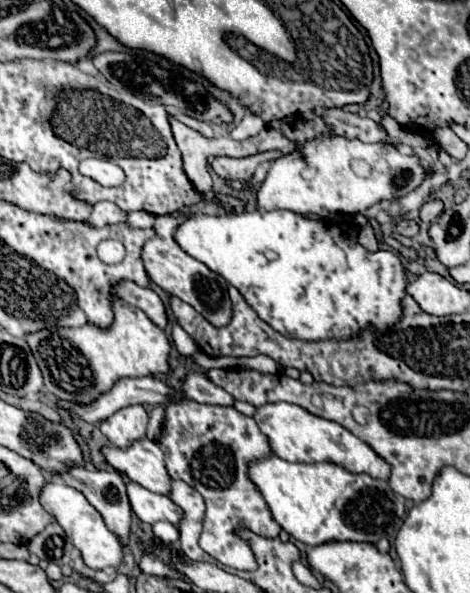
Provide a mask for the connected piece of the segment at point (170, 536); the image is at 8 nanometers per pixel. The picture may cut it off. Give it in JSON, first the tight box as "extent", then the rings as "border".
{"extent":[153,521,179,545],"border":[[[157,521],[157,523],[153,525],[153,533],[155,533],[155,537],[163,539],[165,543],[173,543],[173,545],[179,543],[179,529],[177,529],[175,525],[171,525],[171,523]]]}

